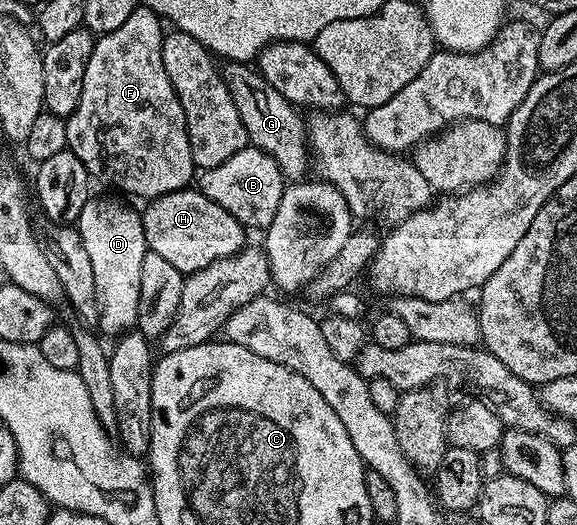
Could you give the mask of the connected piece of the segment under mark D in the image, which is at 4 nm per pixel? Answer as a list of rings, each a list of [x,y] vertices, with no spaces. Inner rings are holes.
[[[91,196],[85,208],[81,208],[77,229],[93,263],[99,309],[98,333],[118,336],[136,329],[138,302],[141,300],[141,264],[148,252],[142,213],[123,202]]]

